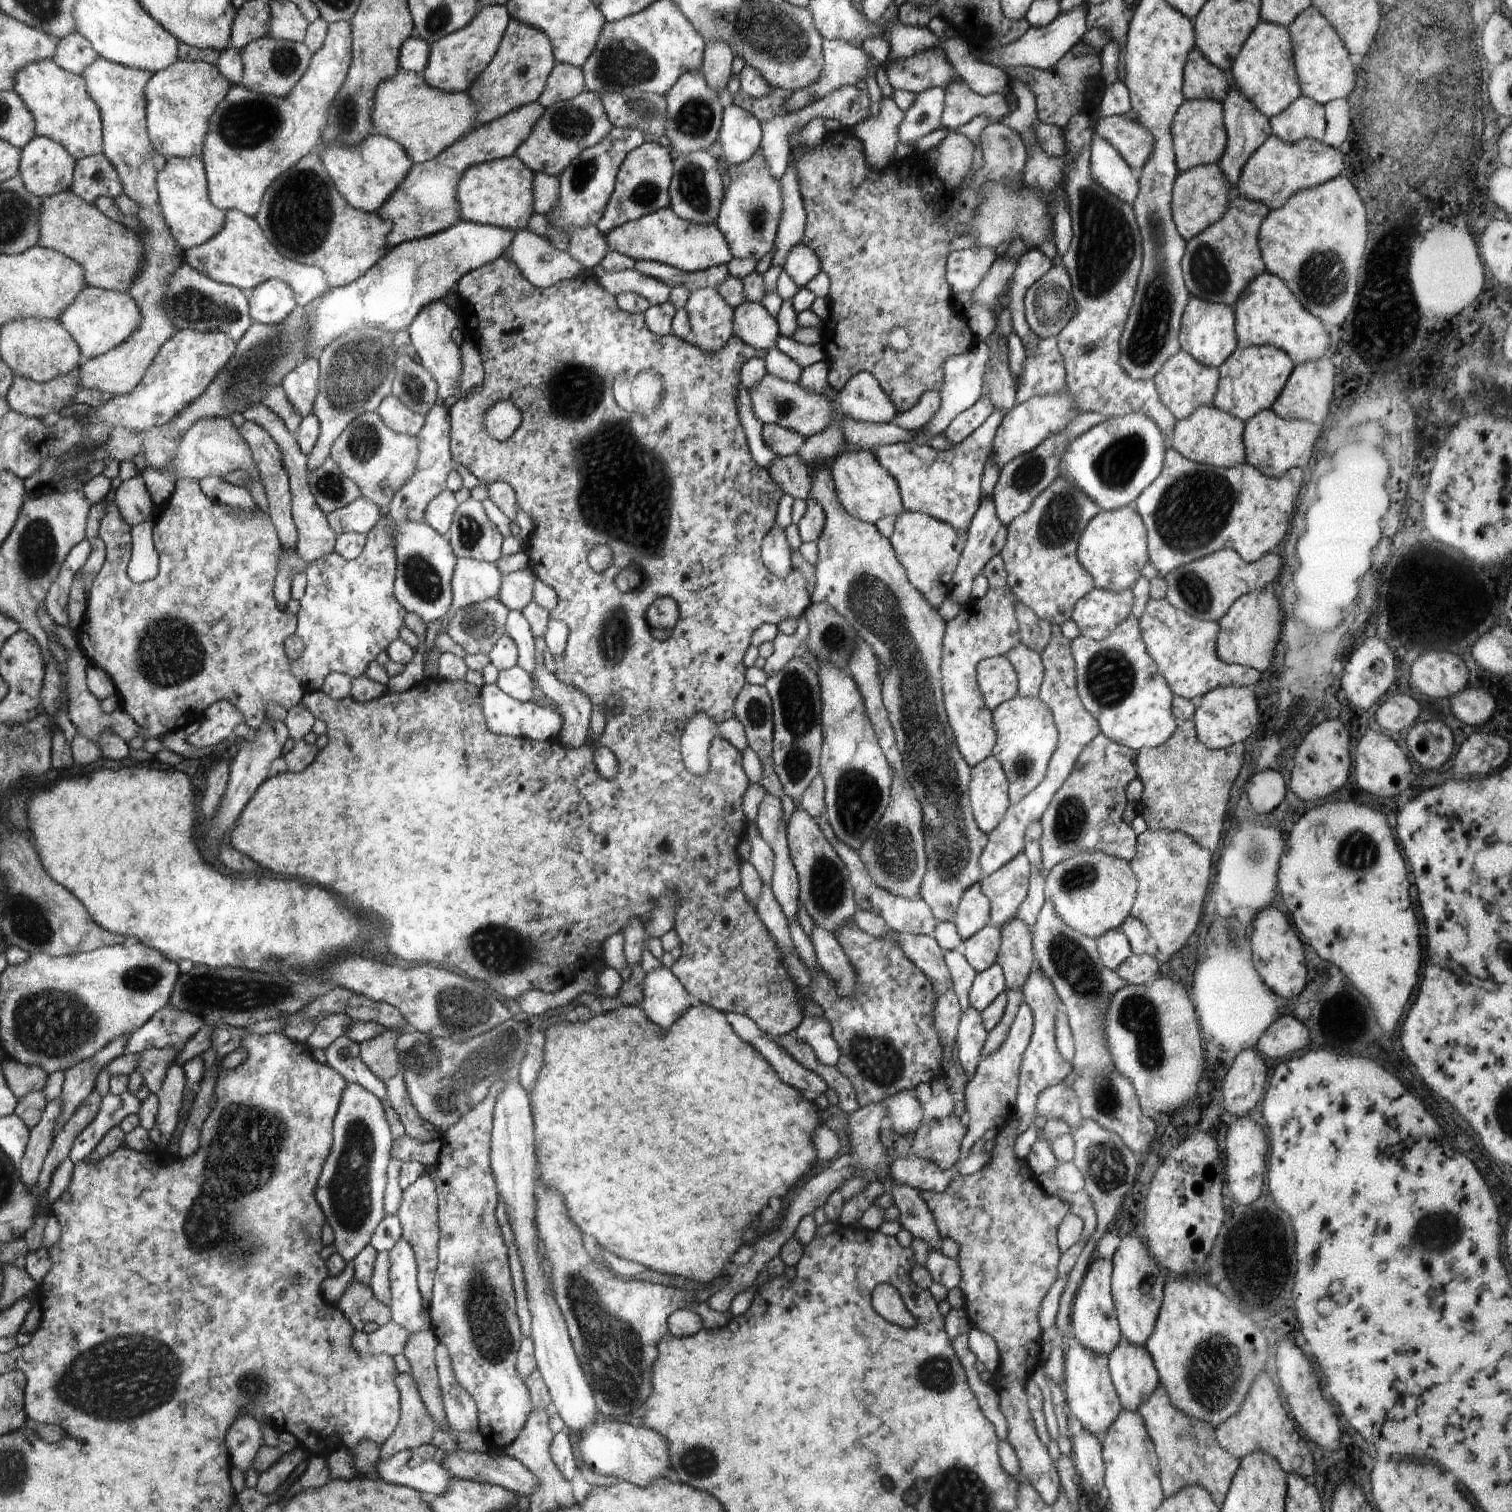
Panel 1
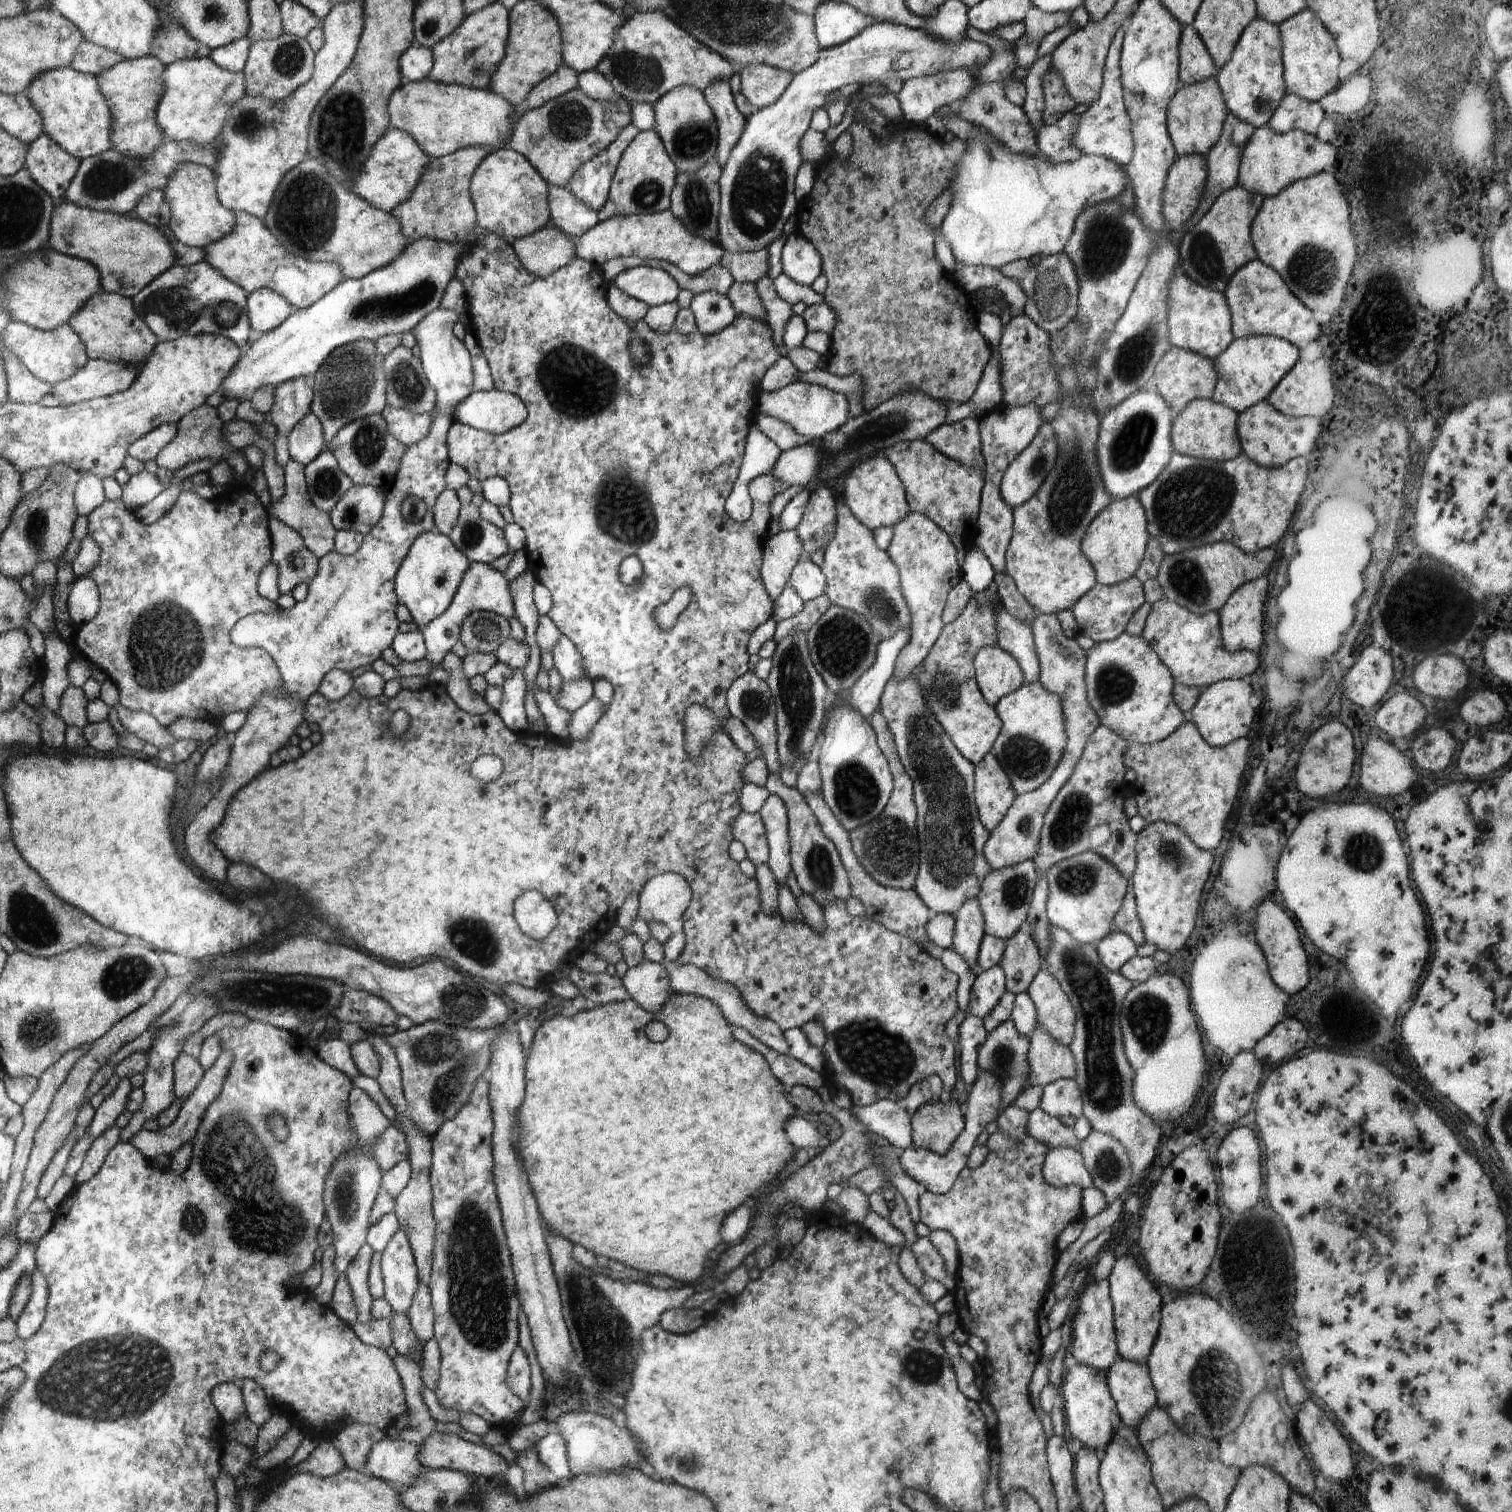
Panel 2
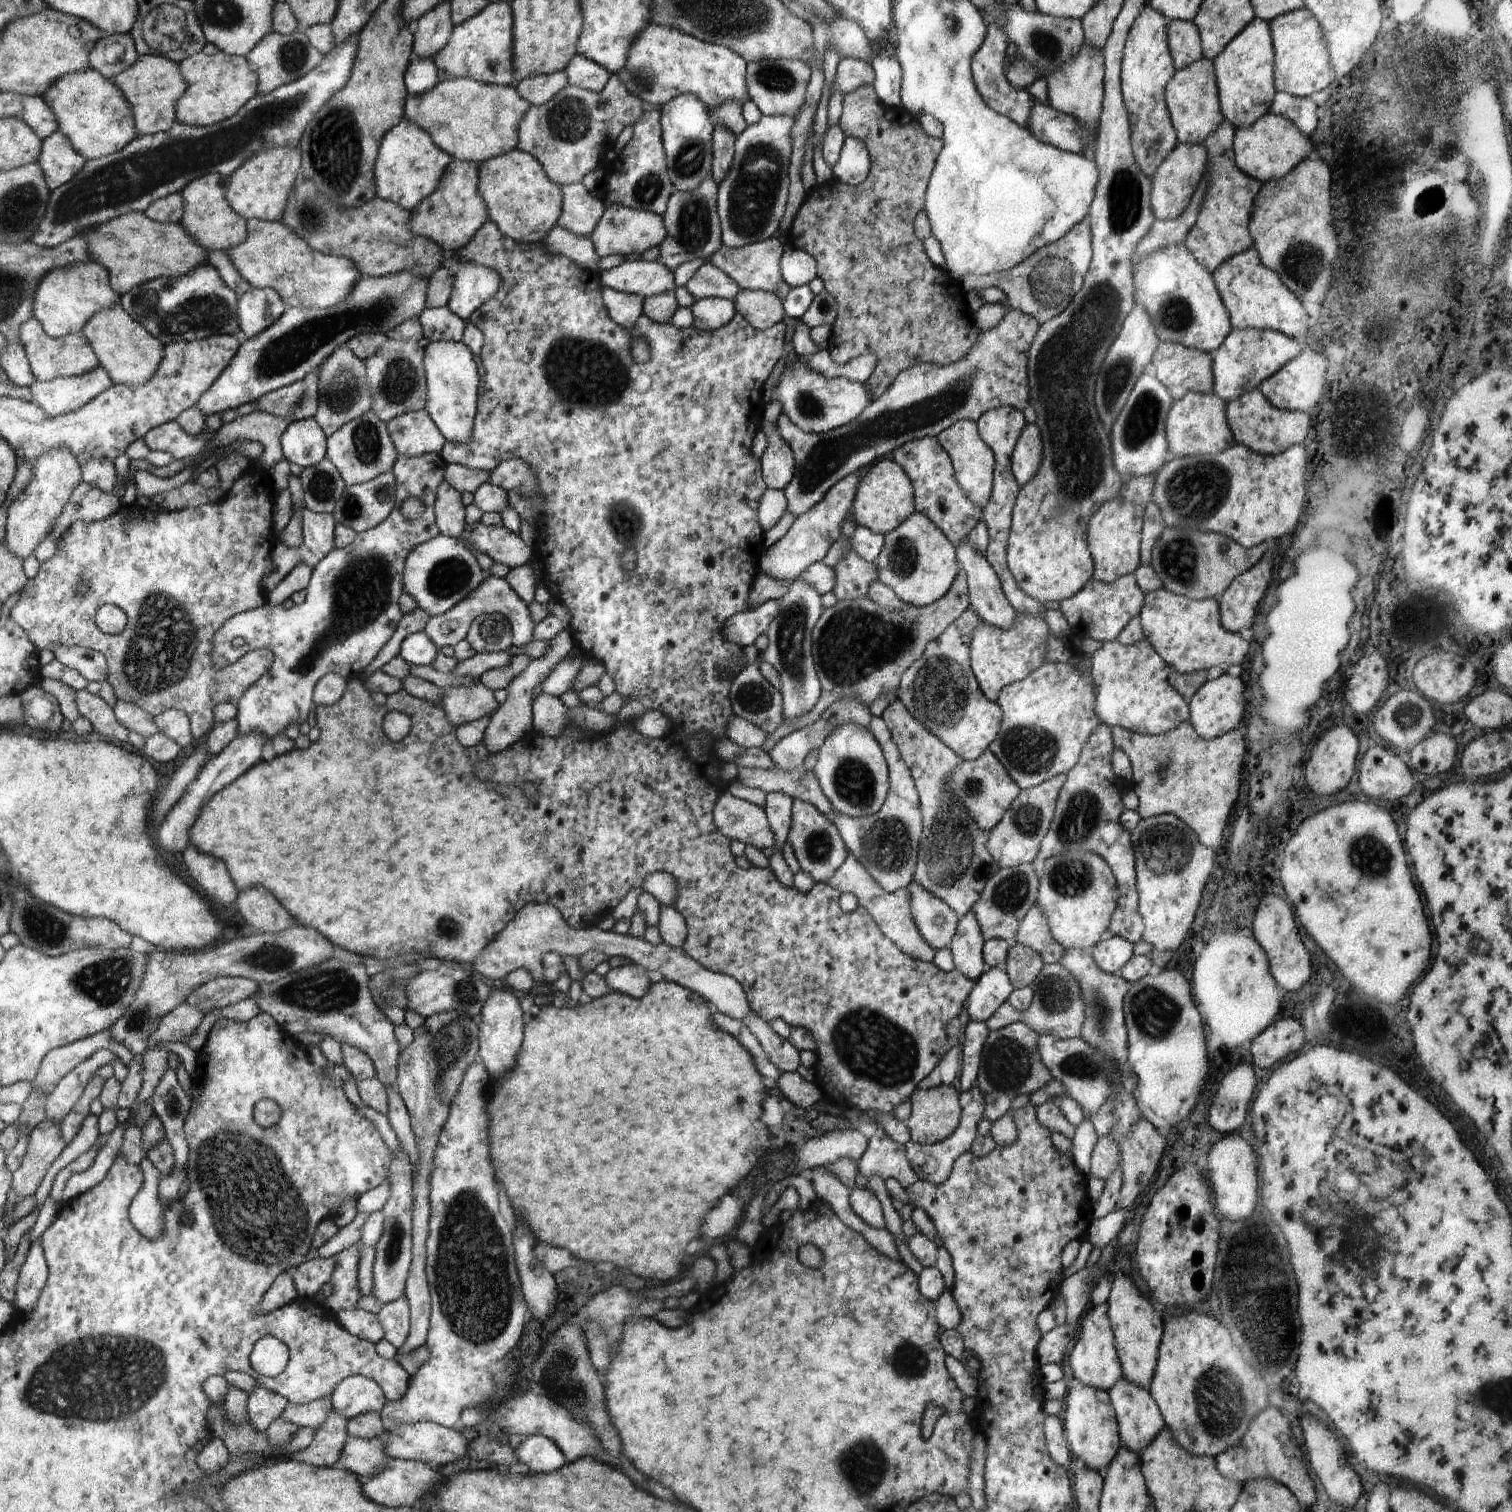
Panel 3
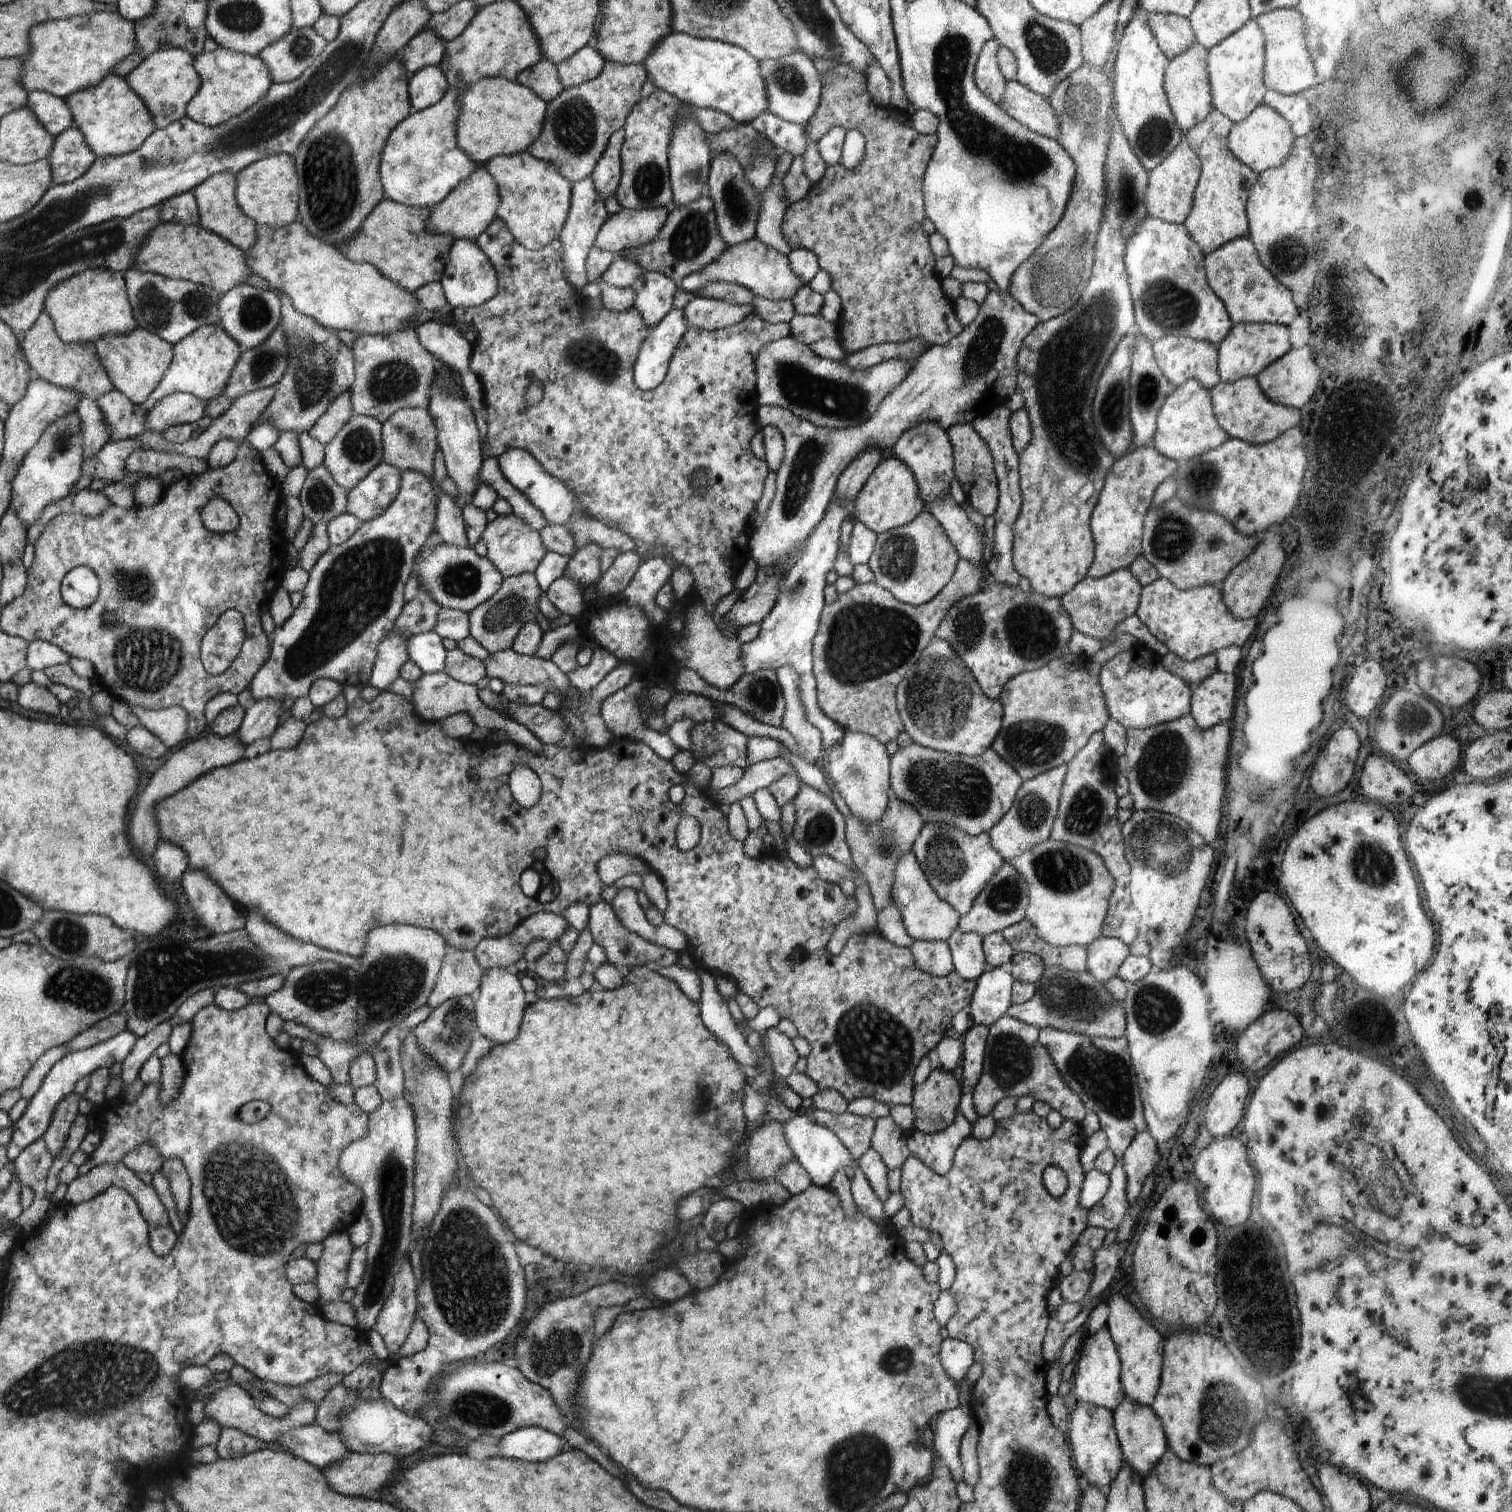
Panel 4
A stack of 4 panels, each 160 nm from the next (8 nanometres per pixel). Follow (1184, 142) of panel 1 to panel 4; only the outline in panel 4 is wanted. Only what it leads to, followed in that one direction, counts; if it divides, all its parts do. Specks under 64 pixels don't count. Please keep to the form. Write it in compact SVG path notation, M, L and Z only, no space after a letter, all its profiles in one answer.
M1198 42L1168 61L1163 85L1171 111L1184 135L1214 110L1207 71L1207 50Z

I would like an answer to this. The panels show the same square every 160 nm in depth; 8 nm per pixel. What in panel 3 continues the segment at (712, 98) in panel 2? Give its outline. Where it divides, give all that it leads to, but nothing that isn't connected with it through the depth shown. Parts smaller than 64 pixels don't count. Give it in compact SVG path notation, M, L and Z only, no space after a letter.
M715 124L711 175L717 185L726 176L732 160L734 160L736 139L737 136L728 127Z

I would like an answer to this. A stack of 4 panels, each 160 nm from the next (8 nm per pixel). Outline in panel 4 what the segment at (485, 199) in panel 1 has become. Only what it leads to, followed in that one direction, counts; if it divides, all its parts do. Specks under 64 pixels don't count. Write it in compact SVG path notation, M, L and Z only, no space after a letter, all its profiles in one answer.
M526 150L515 155L498 155L494 159L487 160L484 165L498 185L500 194L498 218L505 222L511 236L520 246L537 251L559 238L571 205L572 185L560 175L553 163L540 160Z

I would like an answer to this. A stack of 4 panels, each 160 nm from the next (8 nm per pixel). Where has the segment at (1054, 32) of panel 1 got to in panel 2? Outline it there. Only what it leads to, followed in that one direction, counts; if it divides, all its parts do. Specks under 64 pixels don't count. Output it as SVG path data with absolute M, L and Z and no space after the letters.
M888 22L874 23L845 43L821 49L818 60L811 67L795 74L783 95L773 105L762 107L746 120L742 134L721 170L719 231L716 242L729 253L749 253L766 249L788 229L787 222L797 208L795 178L801 165L798 143L809 129L809 122L814 111L823 108L828 94L838 92L846 84L863 85L869 81L884 83L892 80L903 82L912 77L956 69L979 71L992 55L993 50L990 45L978 40L966 38L953 43L937 39L924 29L913 29L906 25Z

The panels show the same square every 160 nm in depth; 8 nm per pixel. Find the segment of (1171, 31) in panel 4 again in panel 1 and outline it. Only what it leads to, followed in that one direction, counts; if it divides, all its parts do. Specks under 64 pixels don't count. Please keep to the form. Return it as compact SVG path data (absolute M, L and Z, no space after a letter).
M1198 47L1188 55L1183 78L1185 99L1212 99L1223 103L1229 93L1229 74L1206 60Z

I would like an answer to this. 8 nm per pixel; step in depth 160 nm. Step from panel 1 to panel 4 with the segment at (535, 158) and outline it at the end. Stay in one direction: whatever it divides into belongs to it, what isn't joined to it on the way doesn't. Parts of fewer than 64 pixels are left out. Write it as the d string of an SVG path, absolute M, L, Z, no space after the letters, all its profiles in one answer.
M605 61L602 72L595 79L566 88L562 94L547 104L543 130L538 140L527 148L528 152L532 153L532 156L539 157L540 160L553 163L560 175L571 183L590 177L598 166L611 136L624 128L628 116L640 102L640 89L647 77L647 69L643 64L623 65Z

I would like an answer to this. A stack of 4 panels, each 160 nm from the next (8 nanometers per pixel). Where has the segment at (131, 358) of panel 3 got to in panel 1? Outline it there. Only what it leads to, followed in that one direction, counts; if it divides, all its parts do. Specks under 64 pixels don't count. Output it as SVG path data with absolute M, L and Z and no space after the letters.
M84 286L58 320L79 343L83 359L89 359L106 354L130 339L136 327L139 327L141 318L139 305L129 293Z

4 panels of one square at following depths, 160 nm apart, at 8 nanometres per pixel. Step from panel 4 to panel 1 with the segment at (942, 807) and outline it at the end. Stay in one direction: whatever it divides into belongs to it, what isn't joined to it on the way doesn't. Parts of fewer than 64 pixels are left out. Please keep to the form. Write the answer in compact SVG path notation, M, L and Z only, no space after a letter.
M992 755L971 768L968 796L978 828L990 834L1011 805L1008 777Z

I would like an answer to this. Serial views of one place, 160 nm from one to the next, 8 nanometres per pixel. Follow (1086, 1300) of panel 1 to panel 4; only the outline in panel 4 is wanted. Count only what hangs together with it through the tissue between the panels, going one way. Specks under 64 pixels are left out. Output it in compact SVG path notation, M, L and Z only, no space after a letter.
M1106 1325L1094 1334L1083 1338L1079 1354L1079 1366L1076 1366L1072 1376L1074 1396L1078 1400L1084 1400L1084 1402L1107 1408L1113 1412L1126 1396L1120 1378L1121 1360Z

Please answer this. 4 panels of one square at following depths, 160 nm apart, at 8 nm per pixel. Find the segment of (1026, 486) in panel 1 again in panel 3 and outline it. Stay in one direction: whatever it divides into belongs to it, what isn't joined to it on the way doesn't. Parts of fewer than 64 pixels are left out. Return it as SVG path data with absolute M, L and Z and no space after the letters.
M1026 423L1011 456L1011 469L1019 488L1030 482L1039 471L1043 455L1040 429Z

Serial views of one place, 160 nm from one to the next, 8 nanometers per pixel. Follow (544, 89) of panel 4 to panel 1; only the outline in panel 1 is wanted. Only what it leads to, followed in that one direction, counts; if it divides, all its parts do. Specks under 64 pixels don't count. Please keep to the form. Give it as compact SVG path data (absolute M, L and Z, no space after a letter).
M555 63L555 68L547 80L546 90L537 100L544 108L559 101L574 99L586 90L587 81L583 69L568 63Z

